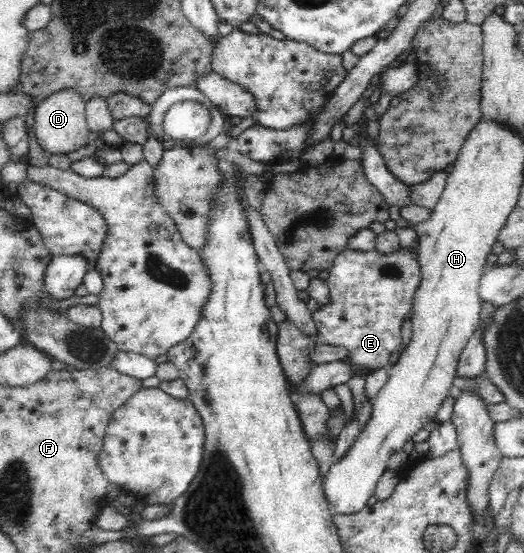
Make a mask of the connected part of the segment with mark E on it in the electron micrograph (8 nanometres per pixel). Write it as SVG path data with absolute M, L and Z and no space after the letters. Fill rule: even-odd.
M409 247L395 251L395 254L379 254L375 249L355 251L348 248L335 258L325 281L331 293L331 301L319 304L313 312L320 340L347 349L349 361L355 365L373 370L385 368L389 364L391 352L401 348L401 322L408 312L411 314L412 300L420 281L416 252L411 254Z

